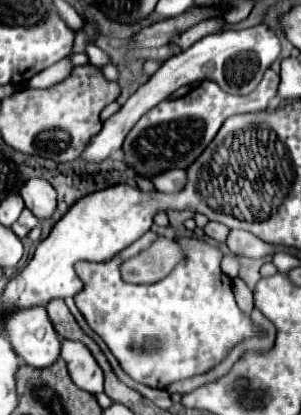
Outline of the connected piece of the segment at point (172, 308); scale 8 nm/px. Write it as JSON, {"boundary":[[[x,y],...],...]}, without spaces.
{"boundary":[[[190,241],[186,245],[182,263],[178,263],[168,277],[152,285],[124,283],[118,271],[122,261],[124,251],[116,253],[104,263],[76,263],[76,273],[80,275],[84,287],[74,295],[74,301],[90,329],[104,339],[124,373],[134,381],[154,389],[164,389],[174,381],[206,373],[216,363],[220,363],[238,341],[260,333],[252,325],[250,317],[246,317],[234,301],[232,279],[220,271],[222,251],[218,247],[212,247],[206,241]]]}

